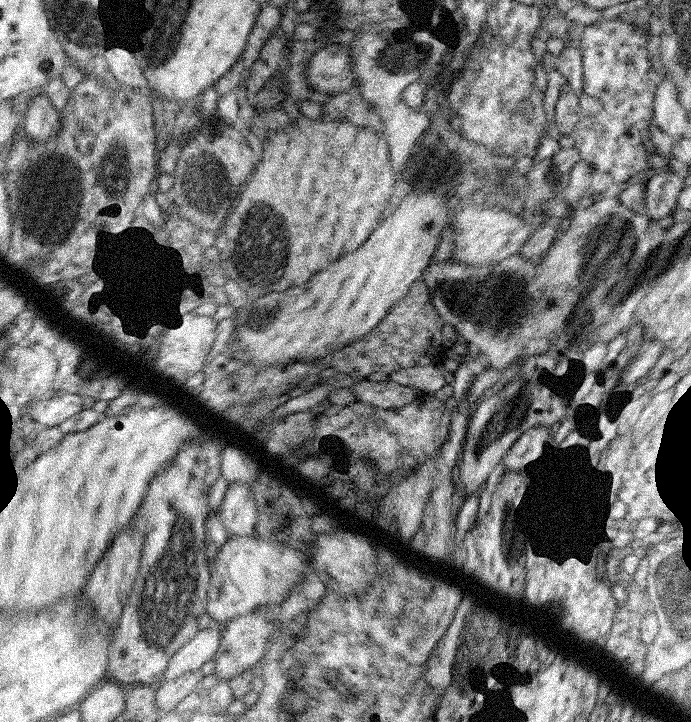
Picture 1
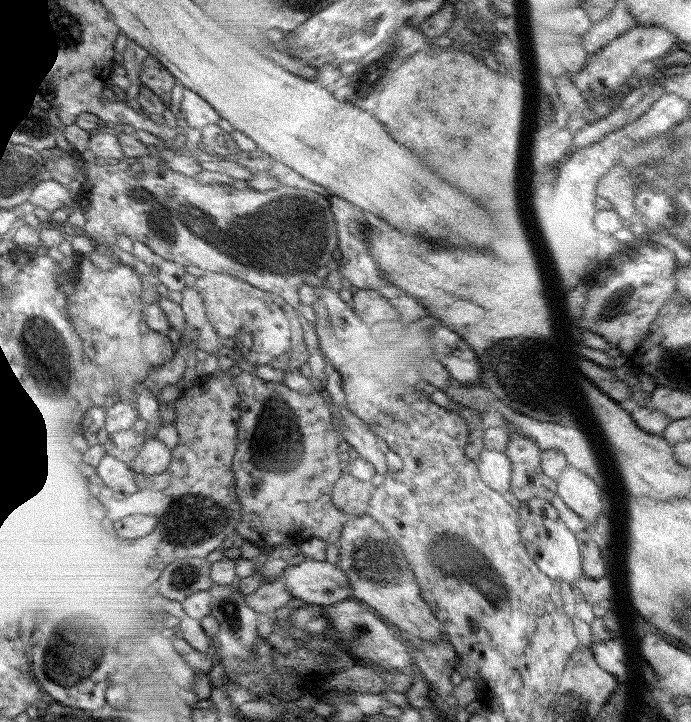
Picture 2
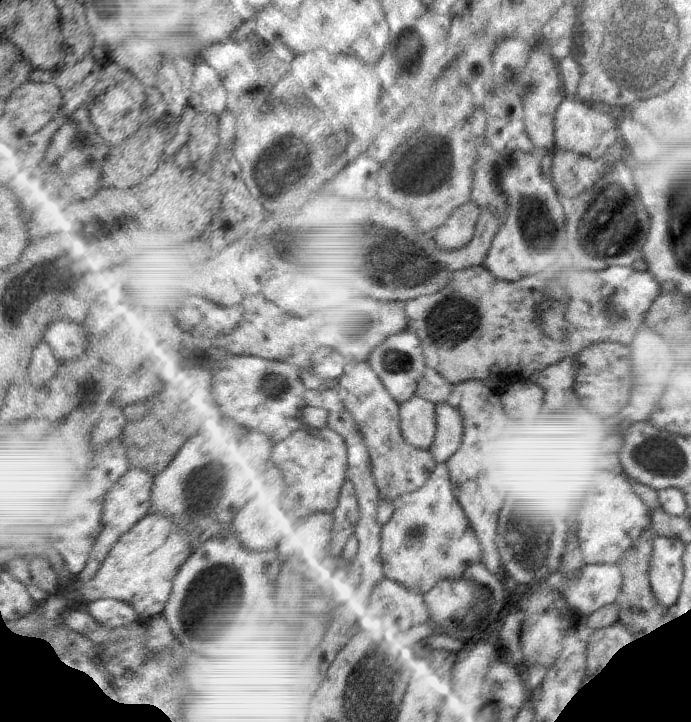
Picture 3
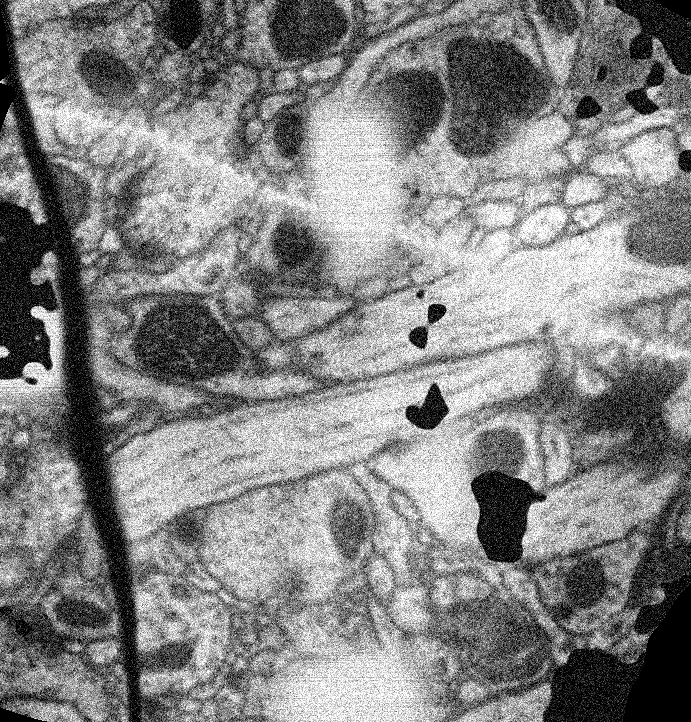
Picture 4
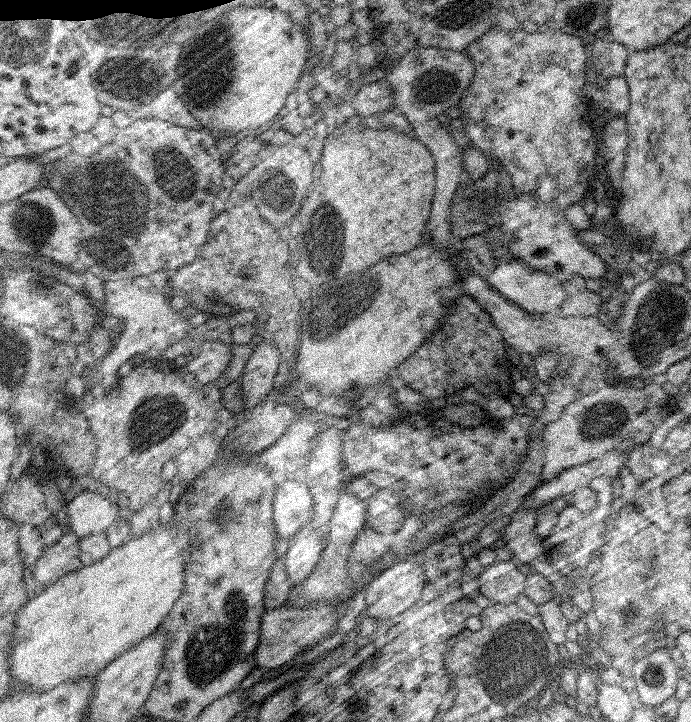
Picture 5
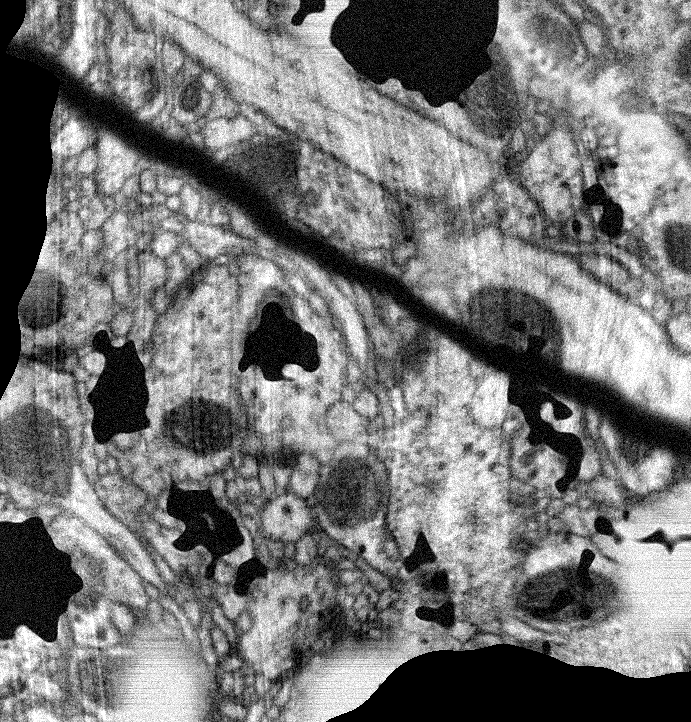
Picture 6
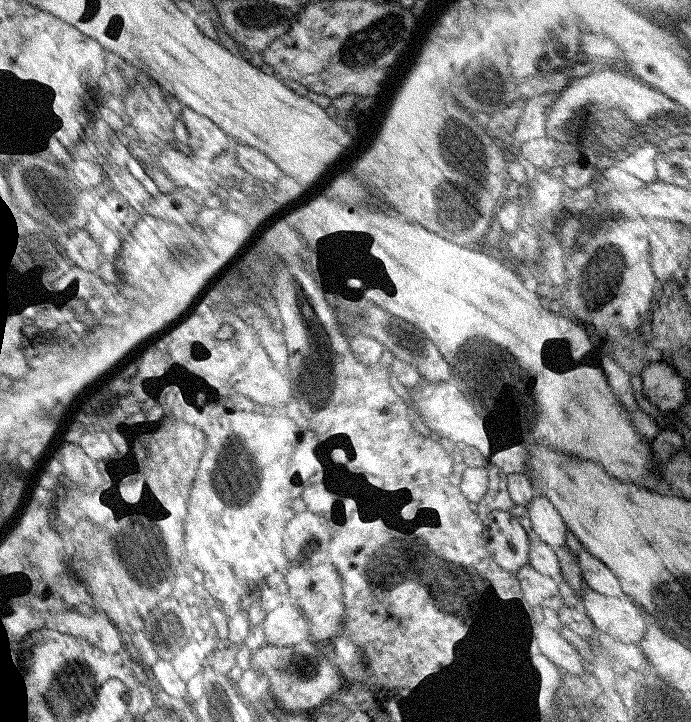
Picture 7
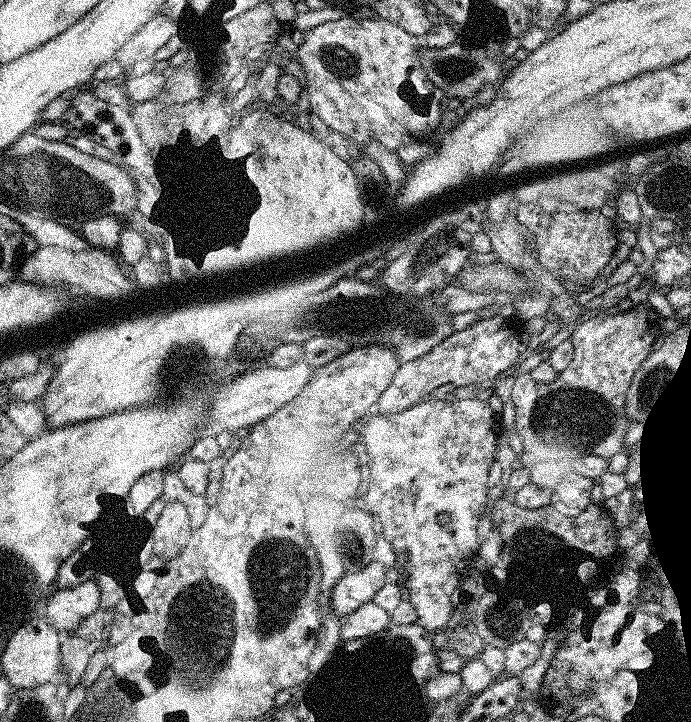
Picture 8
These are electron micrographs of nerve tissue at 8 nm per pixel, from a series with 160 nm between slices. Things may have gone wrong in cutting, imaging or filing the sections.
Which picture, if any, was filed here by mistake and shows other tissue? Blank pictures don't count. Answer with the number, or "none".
3

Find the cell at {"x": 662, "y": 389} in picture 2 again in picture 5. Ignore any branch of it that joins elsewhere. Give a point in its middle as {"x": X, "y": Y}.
{"x": 88, "y": 514}

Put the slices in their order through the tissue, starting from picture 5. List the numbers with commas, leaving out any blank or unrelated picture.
5, 1, 6, 2, 7, 8, 4

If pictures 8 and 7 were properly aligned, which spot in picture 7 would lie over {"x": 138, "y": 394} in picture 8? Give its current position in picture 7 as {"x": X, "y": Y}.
{"x": 535, "y": 409}

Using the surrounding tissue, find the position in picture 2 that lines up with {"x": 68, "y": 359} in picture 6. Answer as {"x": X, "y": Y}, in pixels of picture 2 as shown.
{"x": 81, "y": 445}

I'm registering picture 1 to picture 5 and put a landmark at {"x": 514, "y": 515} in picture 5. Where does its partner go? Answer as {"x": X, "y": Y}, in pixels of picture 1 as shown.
{"x": 451, "y": 525}

